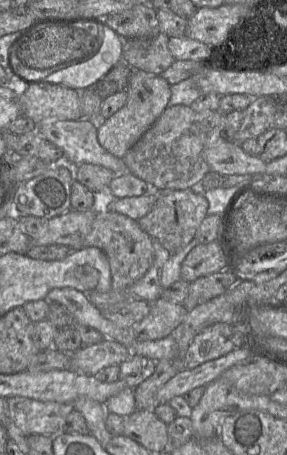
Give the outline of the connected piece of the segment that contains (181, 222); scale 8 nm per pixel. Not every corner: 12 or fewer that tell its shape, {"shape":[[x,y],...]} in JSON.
{"shape":[[159,192],[137,222],[171,255],[195,237],[208,201]]}

